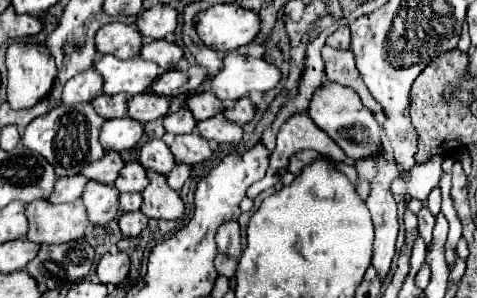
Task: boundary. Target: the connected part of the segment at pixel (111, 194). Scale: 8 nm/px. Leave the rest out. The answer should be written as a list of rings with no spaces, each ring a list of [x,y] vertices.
[[[88,182],[82,194],[82,202],[88,212],[88,220],[94,226],[108,224],[118,214],[118,190],[100,182]]]

